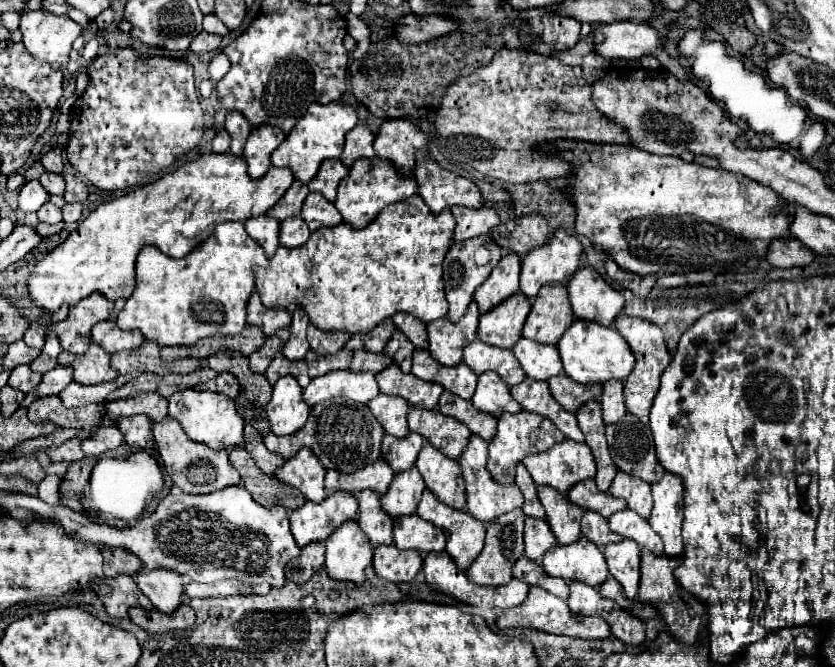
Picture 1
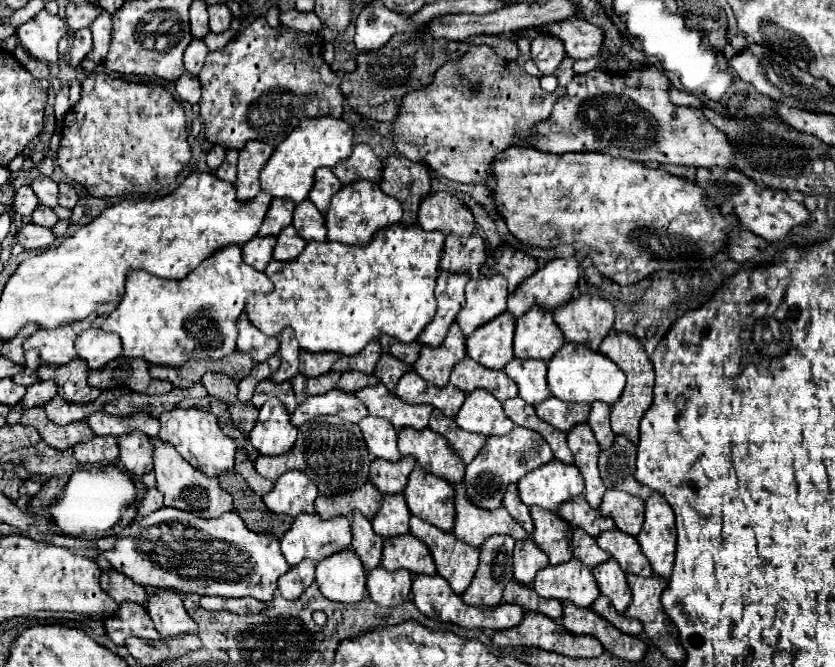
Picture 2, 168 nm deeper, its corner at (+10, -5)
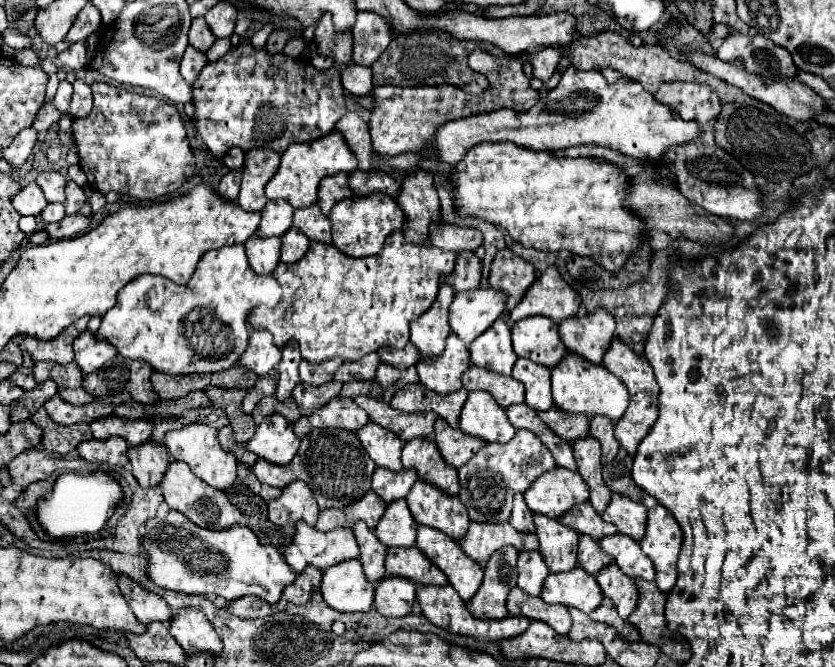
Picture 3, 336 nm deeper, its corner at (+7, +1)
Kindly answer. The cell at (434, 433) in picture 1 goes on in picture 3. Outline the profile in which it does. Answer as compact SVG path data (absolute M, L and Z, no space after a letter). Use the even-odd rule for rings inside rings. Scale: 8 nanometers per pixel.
M411 439L403 445L403 467L417 469L423 481L429 481L449 495L457 495L459 477L457 469L451 469L439 455L433 439Z

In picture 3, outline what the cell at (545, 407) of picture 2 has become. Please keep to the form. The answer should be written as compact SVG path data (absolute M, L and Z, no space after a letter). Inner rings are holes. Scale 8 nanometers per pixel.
M551 407L547 411L539 411L539 417L565 441L575 441L589 433L589 419L587 415L563 415L559 407Z

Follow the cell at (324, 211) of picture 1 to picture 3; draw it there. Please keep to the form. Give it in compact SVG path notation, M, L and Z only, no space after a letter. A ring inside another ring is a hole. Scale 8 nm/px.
M319 205L299 207L299 211L293 215L293 225L301 229L311 241L331 243L331 221L321 213Z

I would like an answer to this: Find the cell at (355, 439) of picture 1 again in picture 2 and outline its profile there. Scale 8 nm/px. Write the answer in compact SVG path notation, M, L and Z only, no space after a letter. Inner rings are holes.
M316 417L316 421L298 429L298 441L284 457L258 457L254 467L270 481L278 481L282 473L296 469L306 473L322 495L340 495L360 489L364 483L368 483L370 463L372 457L364 445L358 425L344 423L338 417Z

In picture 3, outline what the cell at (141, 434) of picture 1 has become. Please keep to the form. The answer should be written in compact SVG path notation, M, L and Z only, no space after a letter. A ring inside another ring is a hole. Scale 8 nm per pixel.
M147 441L139 447L129 449L129 461L133 465L131 473L141 483L141 487L151 487L161 483L161 477L169 463L169 451L165 445L155 447L155 443Z

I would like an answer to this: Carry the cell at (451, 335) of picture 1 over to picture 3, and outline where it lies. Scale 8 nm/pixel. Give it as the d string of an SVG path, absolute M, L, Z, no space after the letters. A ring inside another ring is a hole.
M457 335L447 337L447 347L435 359L421 359L417 363L419 381L437 391L451 393L461 387L461 375L469 367L469 349L459 343Z

